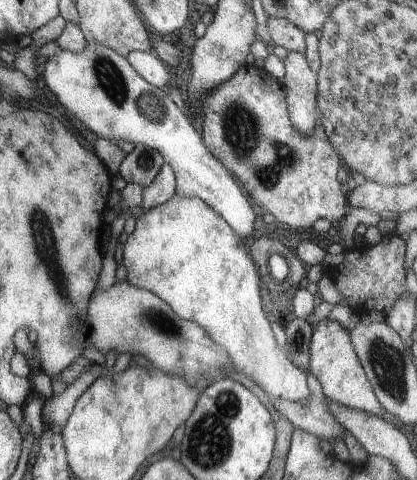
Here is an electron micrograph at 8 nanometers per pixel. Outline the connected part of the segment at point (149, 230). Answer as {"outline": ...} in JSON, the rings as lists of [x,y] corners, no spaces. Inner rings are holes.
{"outline":[[[176,192],[164,204],[152,207],[146,214],[138,216],[134,231],[127,235],[123,244],[123,251],[122,264],[128,271],[128,282],[158,295],[182,319],[196,322],[208,330],[213,336],[213,342],[224,346],[229,352],[237,372],[254,380],[254,384],[260,386],[270,398],[282,398],[290,402],[310,398],[313,392],[309,388],[308,375],[284,356],[283,348],[278,346],[270,330],[270,322],[260,302],[257,264],[252,260],[252,255],[248,254],[248,248],[242,244],[240,236],[209,203],[201,198],[182,198]]]}

